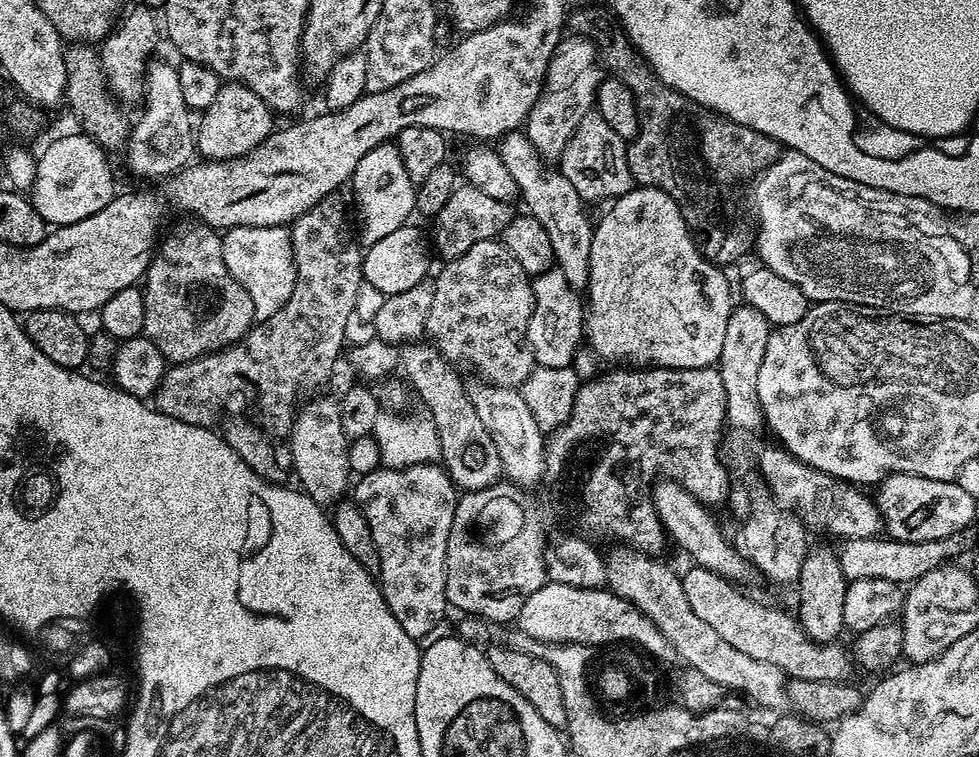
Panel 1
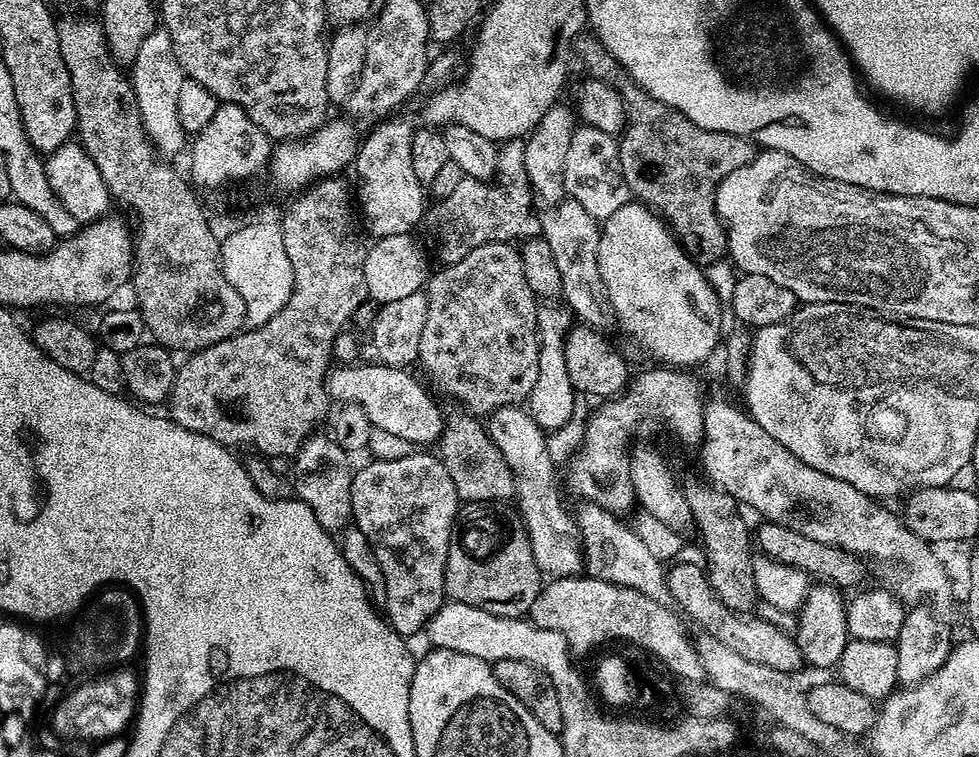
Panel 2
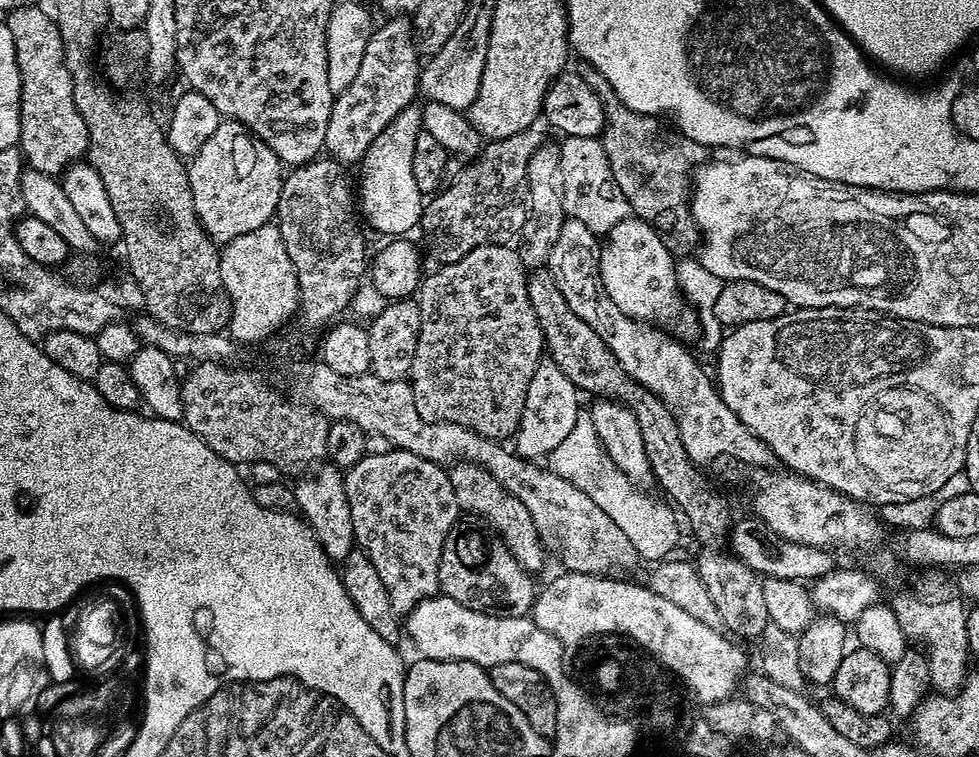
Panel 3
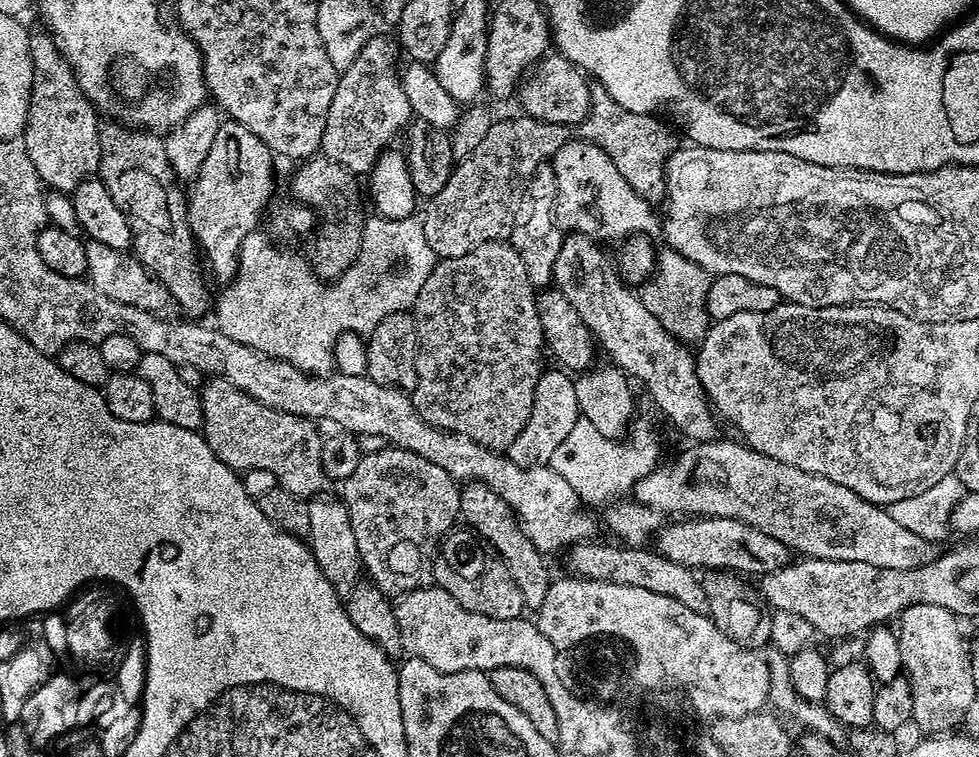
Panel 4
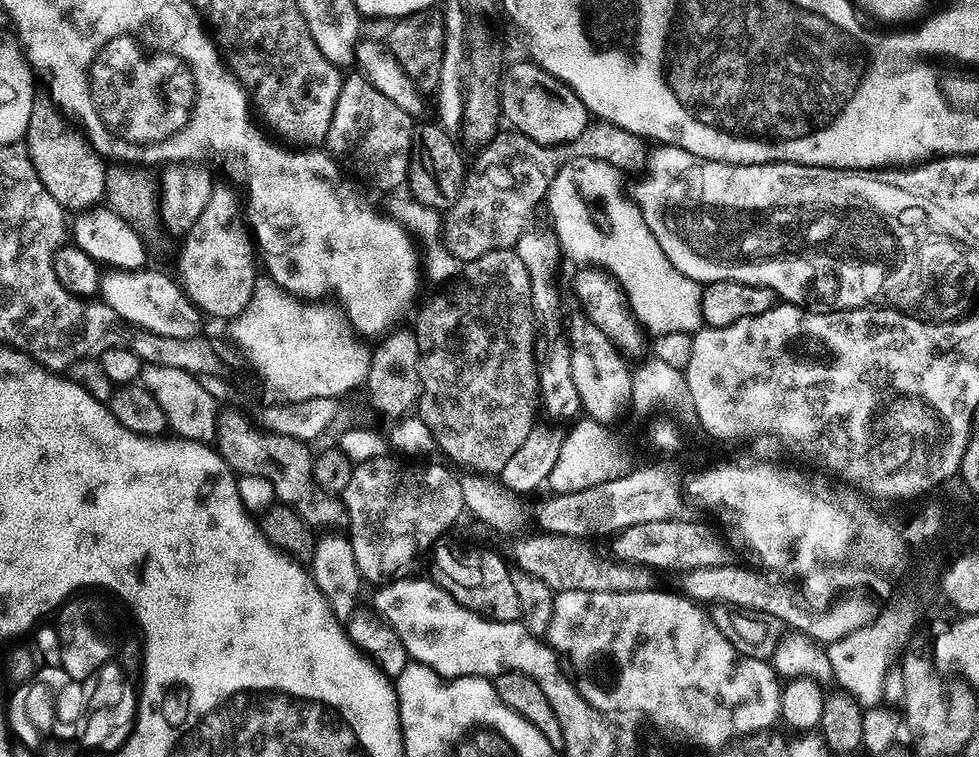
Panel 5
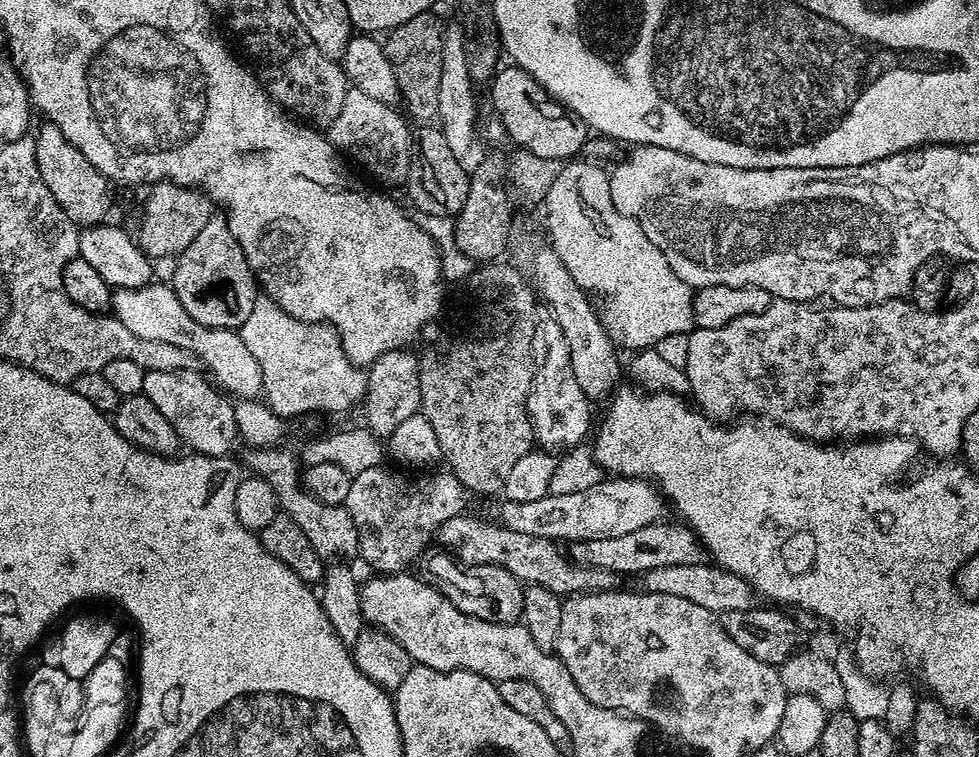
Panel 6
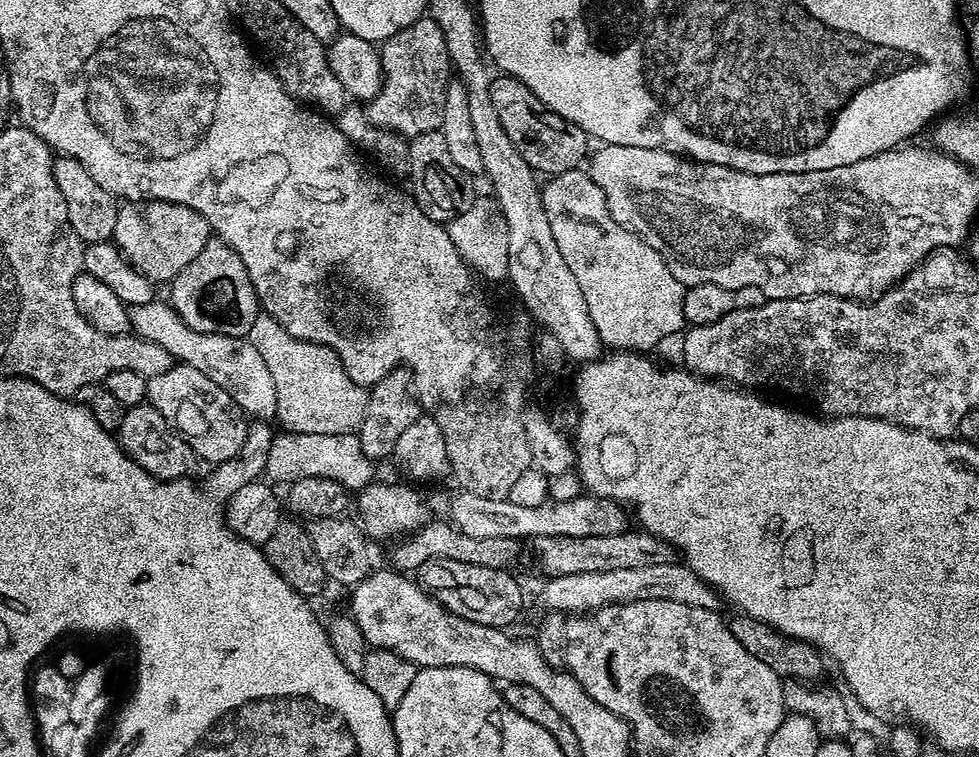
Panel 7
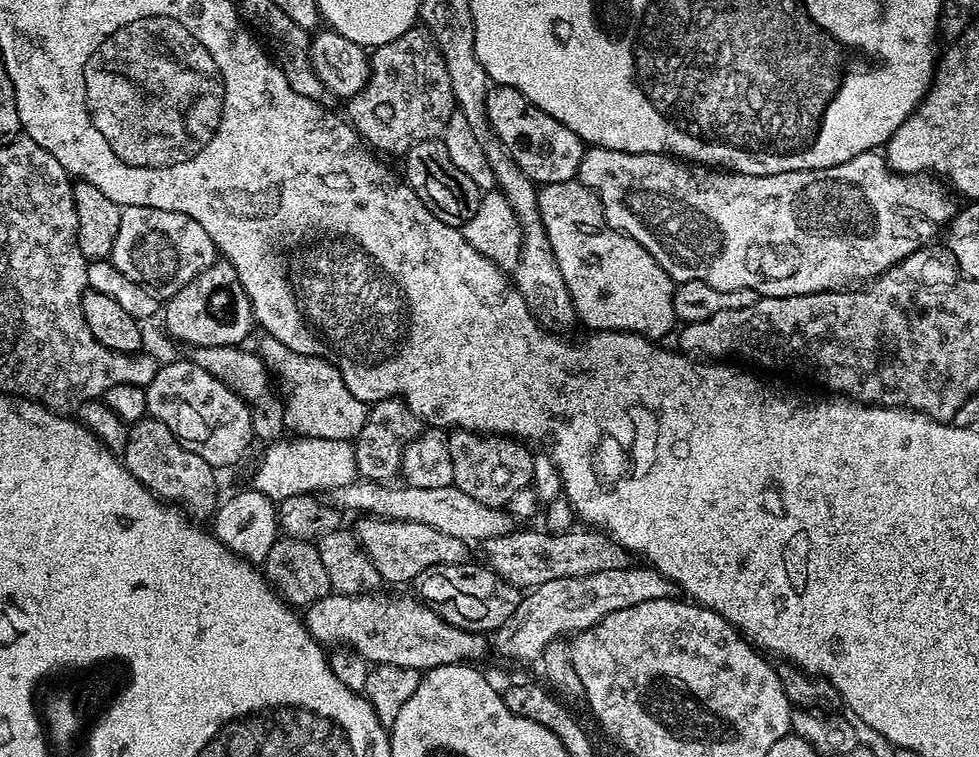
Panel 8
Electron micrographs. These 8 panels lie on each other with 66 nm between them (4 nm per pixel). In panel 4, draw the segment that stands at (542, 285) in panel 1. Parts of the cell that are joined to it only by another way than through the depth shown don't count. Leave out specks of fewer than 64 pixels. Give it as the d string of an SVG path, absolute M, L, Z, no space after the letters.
M541 371L540 381L534 390L534 406L522 434L506 450L508 459L523 468L542 468L548 466L554 450L566 440L570 430L581 416L576 397L576 380L567 371Z

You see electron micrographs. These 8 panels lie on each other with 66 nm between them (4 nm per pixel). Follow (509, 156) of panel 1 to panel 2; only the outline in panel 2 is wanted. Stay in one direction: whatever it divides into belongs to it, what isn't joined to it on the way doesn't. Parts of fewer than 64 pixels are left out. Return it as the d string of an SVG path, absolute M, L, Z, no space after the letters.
M565 198L551 209L544 220L542 235L554 254L554 263L558 265L558 274L562 274L560 296L569 312L577 321L583 322L597 330L607 329L614 317L610 311L608 298L604 294L604 283L598 270L598 242L601 225L580 203Z

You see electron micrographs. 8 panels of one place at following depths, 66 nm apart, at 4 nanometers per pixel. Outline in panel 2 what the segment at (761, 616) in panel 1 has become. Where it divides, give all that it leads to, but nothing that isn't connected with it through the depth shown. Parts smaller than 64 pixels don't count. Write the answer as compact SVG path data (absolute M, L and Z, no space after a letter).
M683 560L673 563L667 569L668 596L671 603L689 621L692 619L700 627L701 633L718 638L718 642L725 643L743 658L750 659L751 662L762 663L763 666L770 666L773 670L794 672L801 667L800 651L796 647L795 639L789 633L787 636L778 625L771 624L768 620L759 620L756 614L732 612L710 586L707 571L701 565L699 568L698 565Z

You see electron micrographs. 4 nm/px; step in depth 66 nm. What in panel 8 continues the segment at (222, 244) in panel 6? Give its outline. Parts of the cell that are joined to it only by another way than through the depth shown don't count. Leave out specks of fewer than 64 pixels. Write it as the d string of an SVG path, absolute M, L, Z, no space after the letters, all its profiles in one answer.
M220 258L194 282L182 286L173 296L167 297L162 308L164 324L168 332L176 340L188 344L192 348L209 348L210 346L237 346L245 343L244 339L254 329L254 317L250 298L242 288L238 278L238 270L229 260Z

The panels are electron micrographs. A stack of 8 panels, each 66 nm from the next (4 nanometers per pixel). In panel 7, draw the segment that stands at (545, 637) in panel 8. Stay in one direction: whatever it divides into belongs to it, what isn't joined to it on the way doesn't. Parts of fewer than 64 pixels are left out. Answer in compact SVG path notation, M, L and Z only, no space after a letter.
M675 559L666 562L654 562L650 566L633 566L622 570L598 570L598 574L566 574L553 576L543 581L544 589L540 600L548 612L565 614L583 614L611 604L629 604L630 602L682 602L686 606L698 606L702 610L717 611L722 604L721 597L710 585L686 564Z

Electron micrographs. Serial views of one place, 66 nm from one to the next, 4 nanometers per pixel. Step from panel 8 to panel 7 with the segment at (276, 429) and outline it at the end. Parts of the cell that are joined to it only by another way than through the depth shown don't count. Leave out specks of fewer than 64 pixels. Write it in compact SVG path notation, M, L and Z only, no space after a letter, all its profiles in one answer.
M154 298L148 304L133 304L130 308L132 332L151 344L162 346L172 355L173 361L194 366L194 370L202 370L210 382L222 386L230 398L240 407L245 417L257 416L260 420L275 421L278 397L274 395L274 377L266 367L262 354L254 350L254 346L243 336L227 336L226 334L202 334L186 326L180 315L172 308L171 303Z

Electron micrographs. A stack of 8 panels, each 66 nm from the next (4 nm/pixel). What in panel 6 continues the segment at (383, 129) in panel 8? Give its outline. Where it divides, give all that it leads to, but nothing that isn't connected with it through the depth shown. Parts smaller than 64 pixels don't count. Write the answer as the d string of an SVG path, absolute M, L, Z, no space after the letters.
M429 10L402 22L383 37L384 53L398 78L400 100L408 107L407 115L416 122L432 122L438 116L438 82L442 78L445 25L435 11Z

